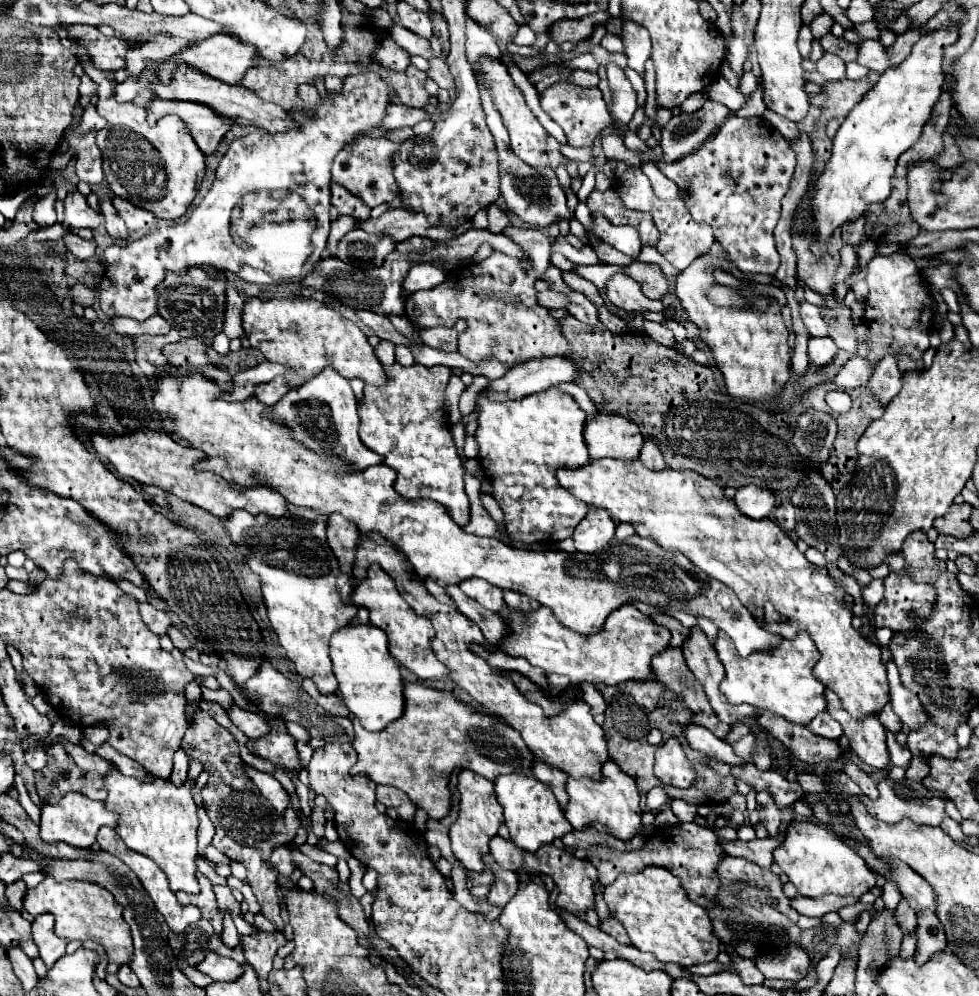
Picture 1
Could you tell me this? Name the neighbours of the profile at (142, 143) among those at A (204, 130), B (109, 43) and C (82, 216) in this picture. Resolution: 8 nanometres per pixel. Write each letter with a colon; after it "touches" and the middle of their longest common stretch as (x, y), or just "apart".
A: touches (182, 122)
B: touches (90, 57)
C: apart

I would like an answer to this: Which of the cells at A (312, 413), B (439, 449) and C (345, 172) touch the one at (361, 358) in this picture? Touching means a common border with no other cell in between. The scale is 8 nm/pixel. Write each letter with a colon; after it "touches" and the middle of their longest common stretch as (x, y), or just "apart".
A: touches (332, 368)
B: touches (383, 382)
C: apart

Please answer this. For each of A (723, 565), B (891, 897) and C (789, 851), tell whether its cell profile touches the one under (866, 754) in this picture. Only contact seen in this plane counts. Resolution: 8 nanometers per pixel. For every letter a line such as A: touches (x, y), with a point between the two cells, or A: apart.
A: touches (845, 708)
B: apart
C: apart

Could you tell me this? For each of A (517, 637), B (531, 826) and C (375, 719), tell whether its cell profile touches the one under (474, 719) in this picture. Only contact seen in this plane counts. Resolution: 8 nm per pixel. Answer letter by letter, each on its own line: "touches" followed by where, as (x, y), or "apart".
A: apart
B: touches (510, 773)
C: touches (389, 722)

